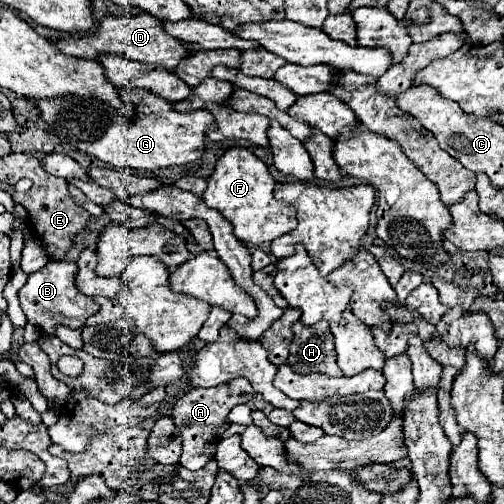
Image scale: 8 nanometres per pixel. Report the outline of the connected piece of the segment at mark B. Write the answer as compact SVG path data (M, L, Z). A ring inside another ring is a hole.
M49 261L43 269L31 273L27 283L19 289L19 301L21 301L21 307L27 315L27 319L31 325L41 329L41 333L53 335L57 325L65 325L69 329L81 329L85 325L87 317L91 317L99 311L99 305L75 287L75 275L77 275L75 263Z

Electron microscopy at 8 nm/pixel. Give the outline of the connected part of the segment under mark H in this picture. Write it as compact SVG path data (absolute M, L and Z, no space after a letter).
M297 321L293 325L293 341L287 363L295 373L325 373L341 377L329 323L319 321L315 325L303 325Z

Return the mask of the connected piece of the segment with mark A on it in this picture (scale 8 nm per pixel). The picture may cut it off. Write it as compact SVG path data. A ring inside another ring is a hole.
M243 377L233 379L231 383L225 383L225 385L211 387L211 389L191 389L189 393L185 393L173 407L173 421L181 429L181 437L183 437L183 453L181 453L179 465L185 469L197 471L207 461L211 461L223 431L229 427L229 421L227 421L229 411L235 405L247 403L249 399L253 399L253 395L255 391L251 383Z

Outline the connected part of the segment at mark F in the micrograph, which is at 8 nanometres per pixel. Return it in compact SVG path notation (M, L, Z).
M231 147L227 149L215 163L215 171L207 179L207 189L203 199L209 207L221 211L221 215L233 225L233 233L245 245L261 245L271 243L279 235L285 235L297 227L297 213L285 201L277 201L273 197L275 181L267 169L267 165L253 155L249 149Z

